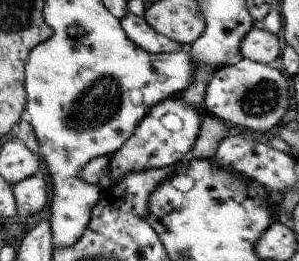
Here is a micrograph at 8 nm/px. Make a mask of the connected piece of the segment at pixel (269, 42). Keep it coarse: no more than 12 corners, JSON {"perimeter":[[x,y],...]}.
{"perimeter":[[253,26],[240,46],[243,59],[266,65],[281,56],[274,33]]}

